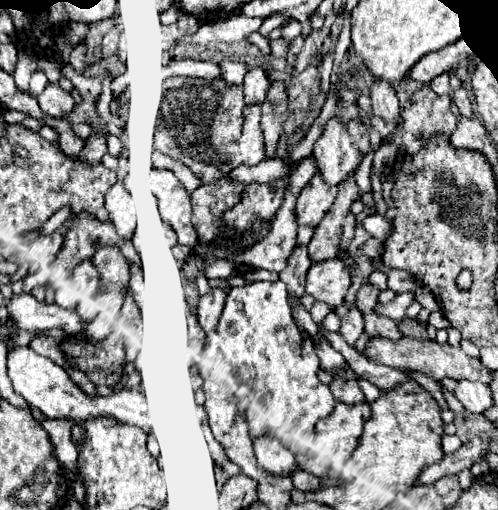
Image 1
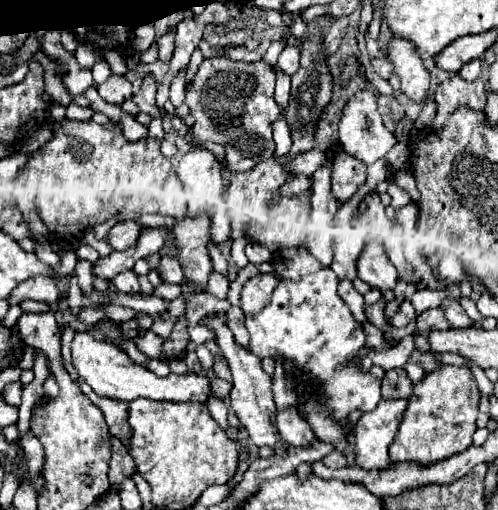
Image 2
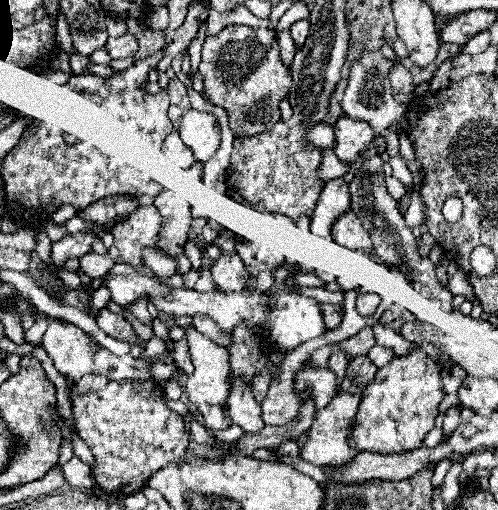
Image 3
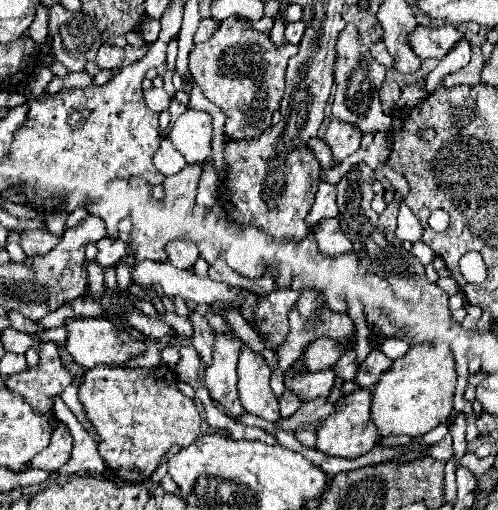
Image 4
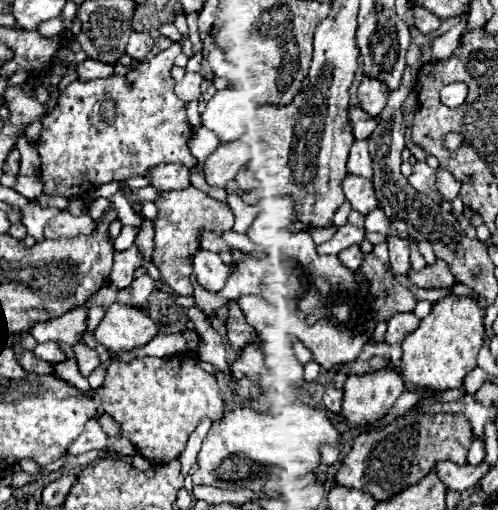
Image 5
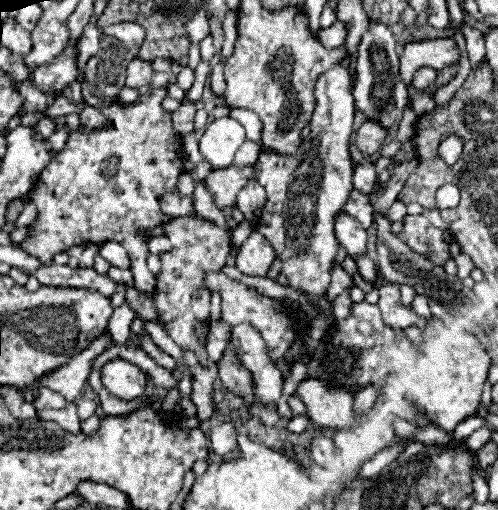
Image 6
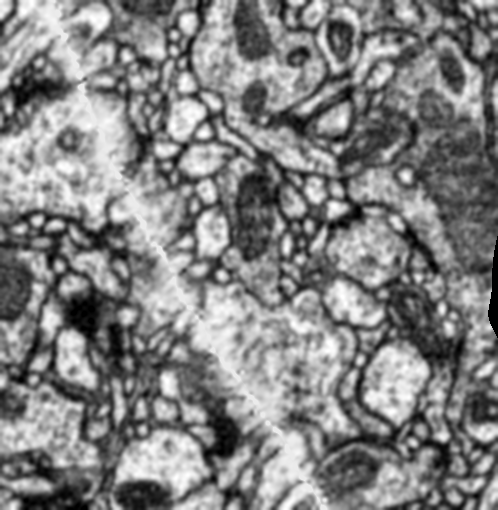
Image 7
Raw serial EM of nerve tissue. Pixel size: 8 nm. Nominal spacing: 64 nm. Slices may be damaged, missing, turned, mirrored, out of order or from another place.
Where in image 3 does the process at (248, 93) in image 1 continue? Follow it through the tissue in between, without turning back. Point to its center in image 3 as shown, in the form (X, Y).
(299, 31)

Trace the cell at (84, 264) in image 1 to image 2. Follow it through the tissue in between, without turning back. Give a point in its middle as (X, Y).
(170, 271)

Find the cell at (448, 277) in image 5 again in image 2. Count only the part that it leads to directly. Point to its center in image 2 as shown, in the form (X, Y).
(432, 319)

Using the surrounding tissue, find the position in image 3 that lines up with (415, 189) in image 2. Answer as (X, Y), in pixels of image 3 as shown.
(418, 159)

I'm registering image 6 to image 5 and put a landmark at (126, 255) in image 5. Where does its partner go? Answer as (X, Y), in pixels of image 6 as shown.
(123, 306)

